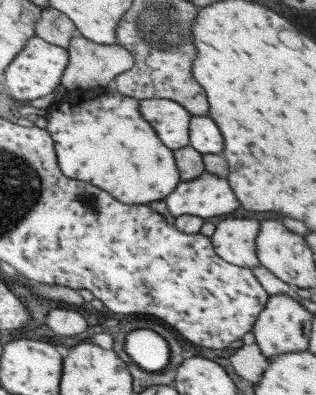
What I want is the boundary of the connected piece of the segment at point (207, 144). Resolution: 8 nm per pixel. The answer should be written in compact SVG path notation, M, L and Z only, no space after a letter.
M191 116L188 125L189 145L201 155L218 154L222 150L222 136L214 122L206 116Z

